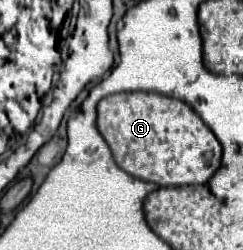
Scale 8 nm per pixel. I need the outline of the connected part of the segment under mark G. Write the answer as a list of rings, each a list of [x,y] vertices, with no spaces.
[[[120,92],[106,96],[98,104],[98,130],[108,142],[122,170],[126,170],[128,174],[140,180],[156,182],[160,186],[208,184],[212,174],[222,166],[222,144],[218,142],[218,138],[186,102],[174,100],[170,96],[152,94],[152,92]]]

